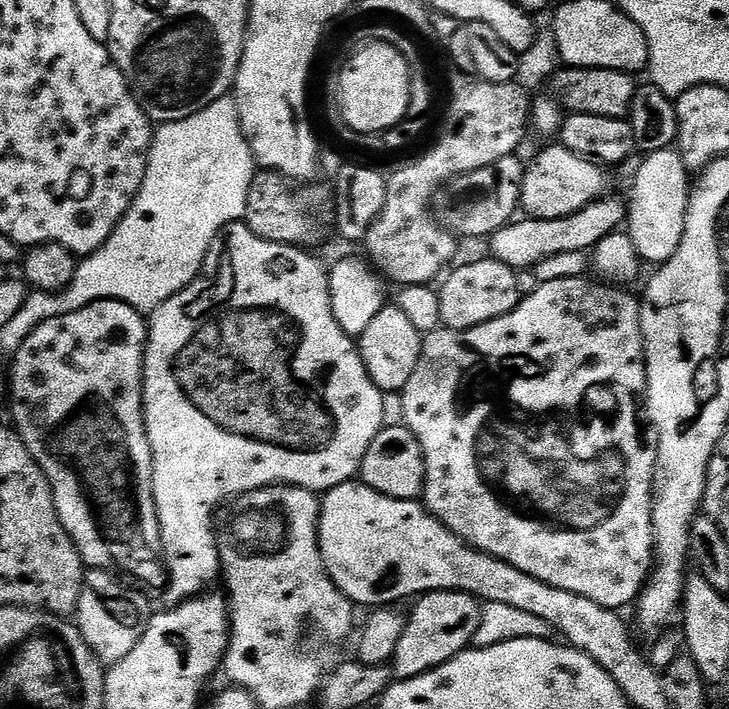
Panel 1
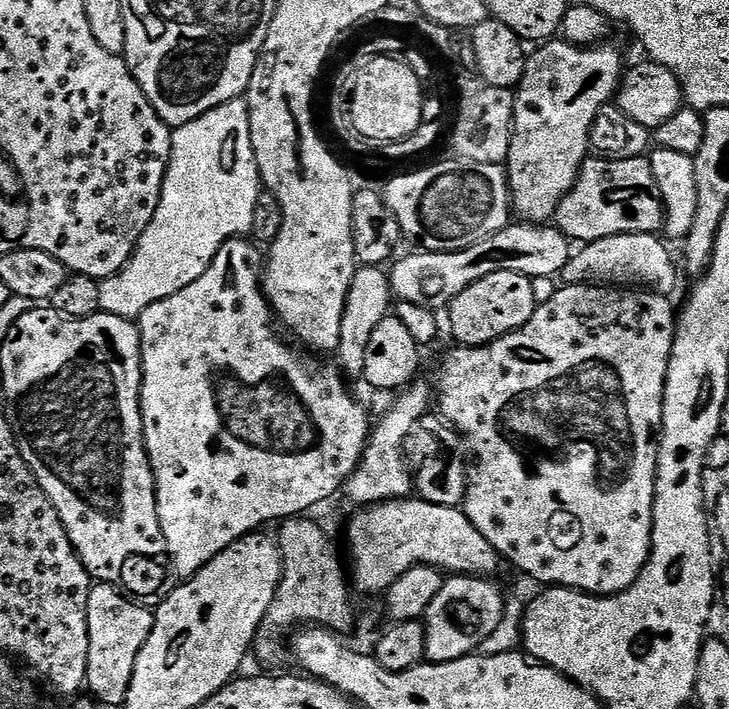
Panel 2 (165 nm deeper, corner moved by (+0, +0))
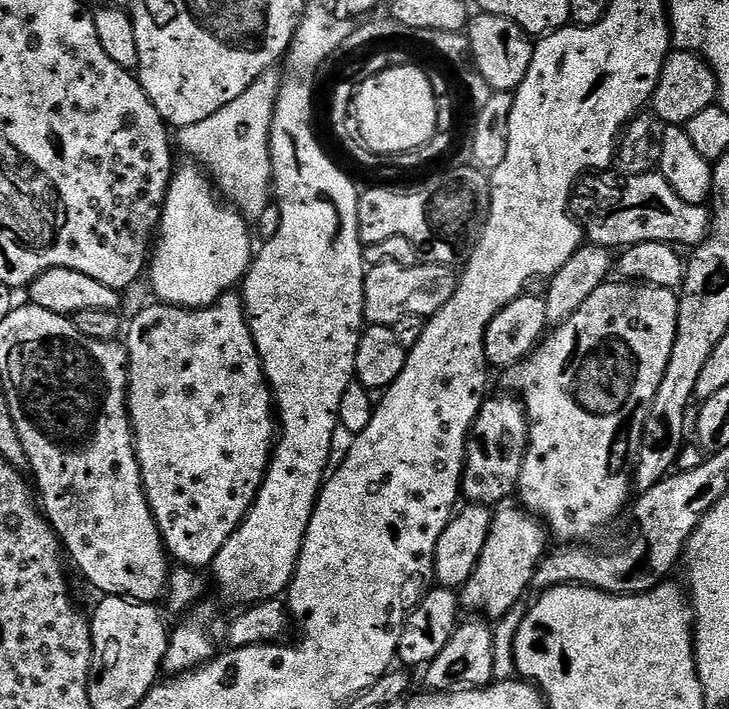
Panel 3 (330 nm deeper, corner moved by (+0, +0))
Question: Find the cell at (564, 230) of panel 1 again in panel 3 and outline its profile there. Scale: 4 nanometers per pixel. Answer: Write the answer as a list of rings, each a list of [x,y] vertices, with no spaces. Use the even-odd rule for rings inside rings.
[[[376,262],[364,273],[364,318],[369,325],[393,325],[402,316],[432,316],[456,293],[458,276],[451,267],[417,262],[412,268]]]

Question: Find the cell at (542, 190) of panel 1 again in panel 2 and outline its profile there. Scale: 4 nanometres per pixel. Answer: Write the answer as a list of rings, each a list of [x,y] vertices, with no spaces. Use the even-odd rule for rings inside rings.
[[[647,155],[635,156],[634,158],[626,158],[621,160],[619,158],[589,158],[585,160],[582,167],[580,167],[580,176],[576,180],[576,184],[573,185],[570,191],[560,199],[560,205],[556,208],[556,215],[554,217],[555,227],[559,228],[569,241],[577,242],[589,242],[596,239],[610,238],[612,235],[634,235],[639,232],[642,233],[659,233],[664,227],[664,203],[660,200],[660,187],[658,182],[654,178],[654,170],[652,169],[651,159]]]

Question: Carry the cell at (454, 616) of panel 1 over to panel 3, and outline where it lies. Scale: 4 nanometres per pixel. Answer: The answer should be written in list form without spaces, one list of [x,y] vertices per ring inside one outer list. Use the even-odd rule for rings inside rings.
[[[512,498],[495,505],[490,534],[486,534],[486,546],[482,546],[482,558],[478,558],[474,574],[470,574],[458,592],[461,609],[468,614],[479,614],[492,622],[499,620],[515,604],[525,599],[528,587],[533,587],[536,570],[546,555],[544,547],[547,544],[550,544],[550,540],[545,525],[527,508]]]

